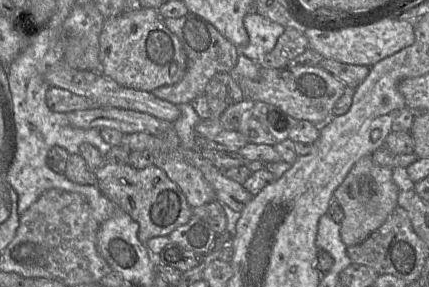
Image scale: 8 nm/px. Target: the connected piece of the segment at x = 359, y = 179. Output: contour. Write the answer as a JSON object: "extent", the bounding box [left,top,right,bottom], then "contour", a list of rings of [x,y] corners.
{"extent":[333,156,398,247],"contour":[[[364,156],[351,168],[333,198],[339,203],[344,218],[340,236],[347,247],[359,245],[380,228],[398,206],[398,187],[392,178],[392,169],[374,164],[371,156]]]}

